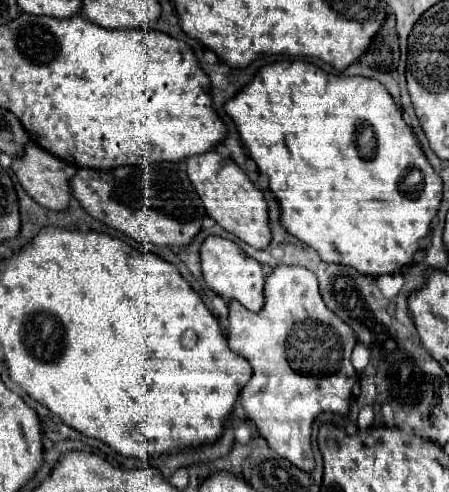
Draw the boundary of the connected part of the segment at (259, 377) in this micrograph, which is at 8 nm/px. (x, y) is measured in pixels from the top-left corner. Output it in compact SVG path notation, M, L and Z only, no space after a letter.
M275 267L265 281L265 307L259 313L251 313L237 301L229 301L229 347L243 355L253 367L253 377L241 391L243 409L269 447L301 471L315 467L311 451L311 425L315 417L323 411L337 415L349 413L353 385L359 379L351 363L355 343L357 337L353 329L327 309L319 293L317 277L305 267Z

